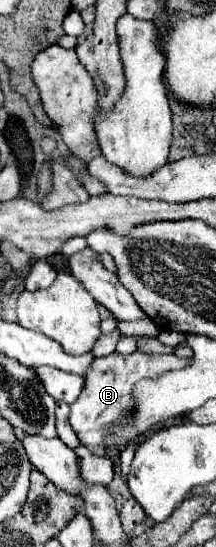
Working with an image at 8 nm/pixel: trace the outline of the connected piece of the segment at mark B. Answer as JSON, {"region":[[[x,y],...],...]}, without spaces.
{"region":[[[109,354],[105,358],[95,358],[87,370],[87,382],[83,386],[83,394],[79,394],[77,402],[71,404],[69,424],[83,446],[101,446],[113,422],[125,422],[135,406],[131,390],[143,378],[157,378],[169,370],[187,368],[193,364],[193,358],[179,358],[175,354],[131,354],[131,358],[123,358],[121,354]]]}

